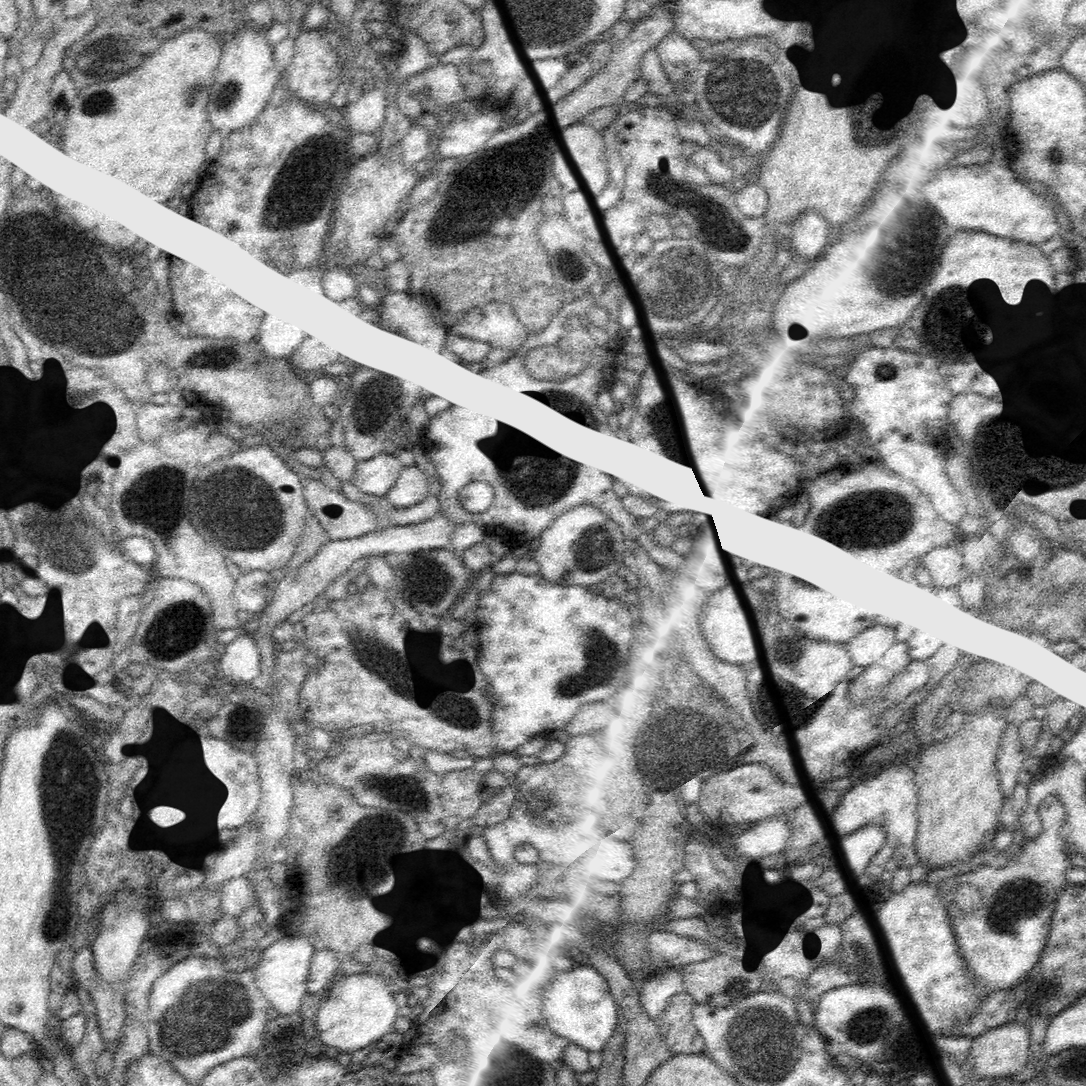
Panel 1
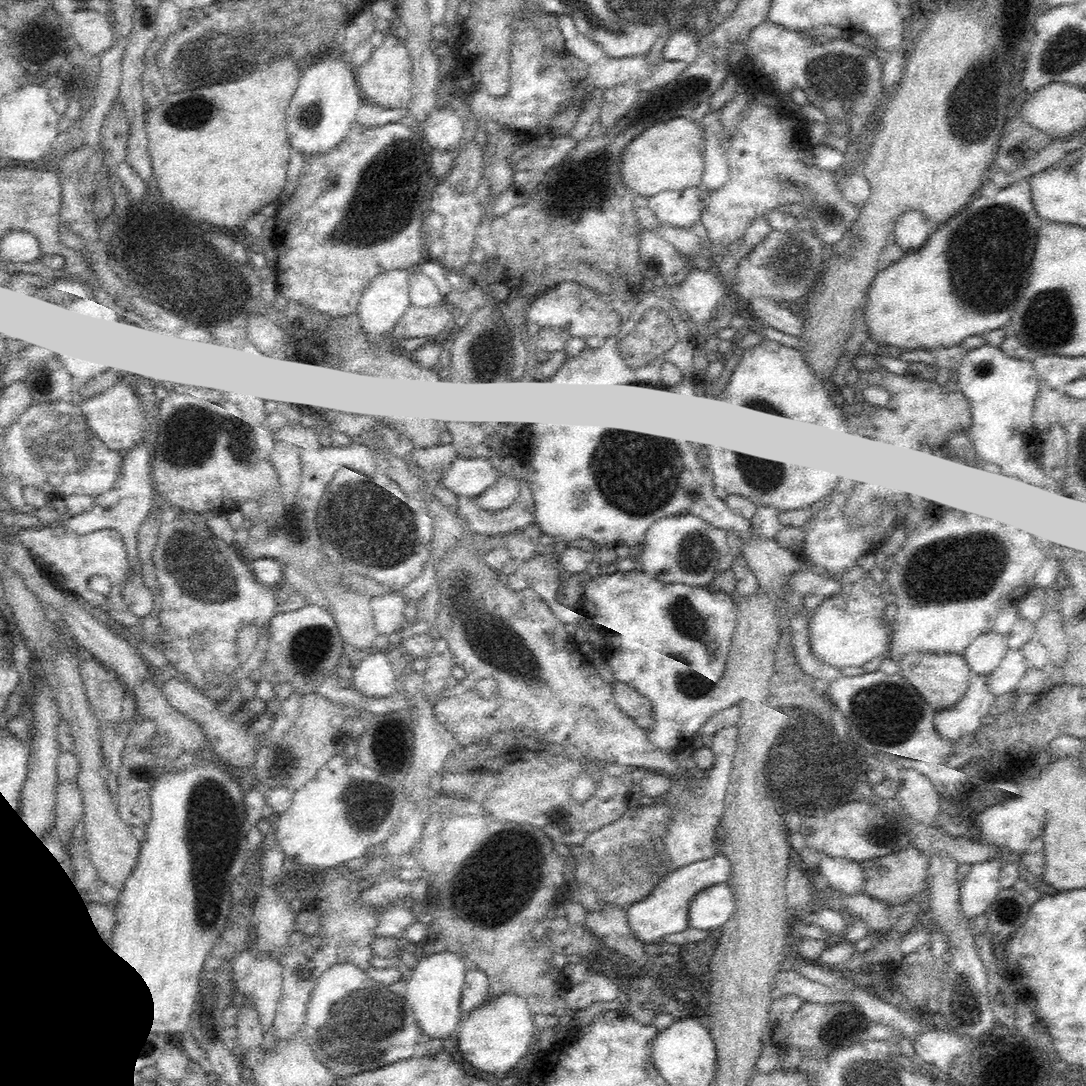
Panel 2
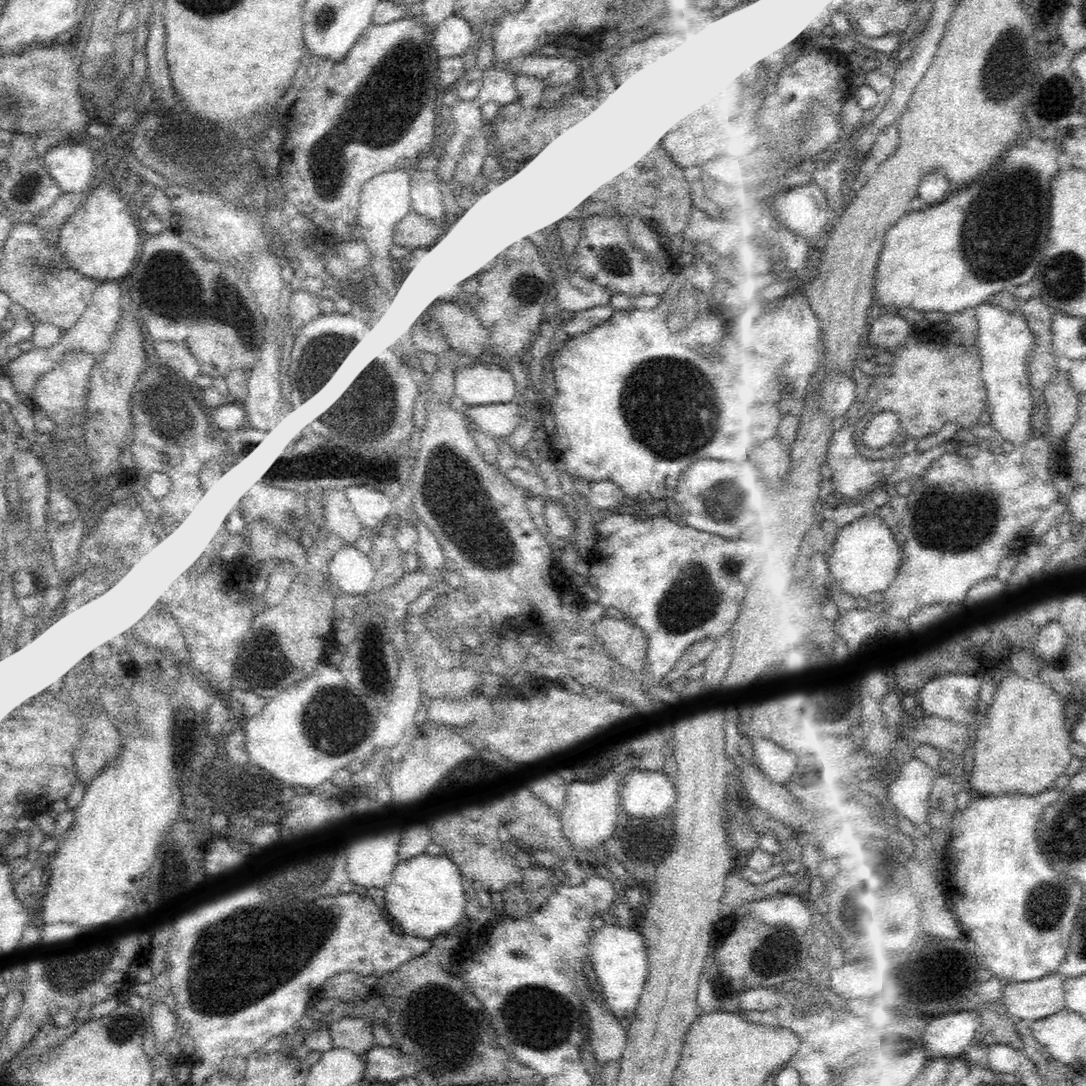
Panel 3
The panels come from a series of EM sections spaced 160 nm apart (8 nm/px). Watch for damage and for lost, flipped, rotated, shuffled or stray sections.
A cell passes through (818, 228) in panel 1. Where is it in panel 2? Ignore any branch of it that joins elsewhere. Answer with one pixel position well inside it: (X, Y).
(912, 231)

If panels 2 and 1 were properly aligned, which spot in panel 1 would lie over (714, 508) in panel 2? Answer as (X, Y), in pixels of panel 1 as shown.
(615, 508)

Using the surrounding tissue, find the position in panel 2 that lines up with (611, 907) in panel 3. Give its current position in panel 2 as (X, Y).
(670, 1011)

